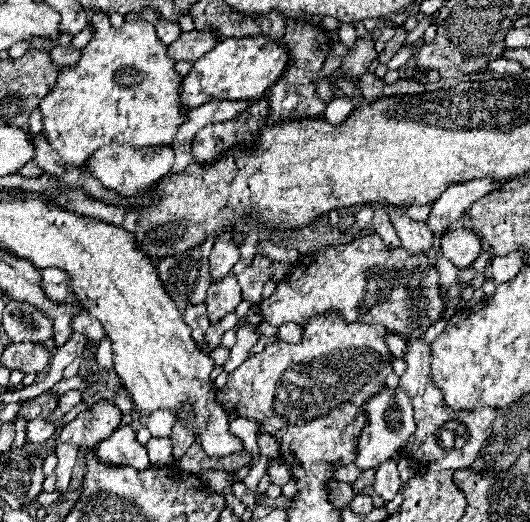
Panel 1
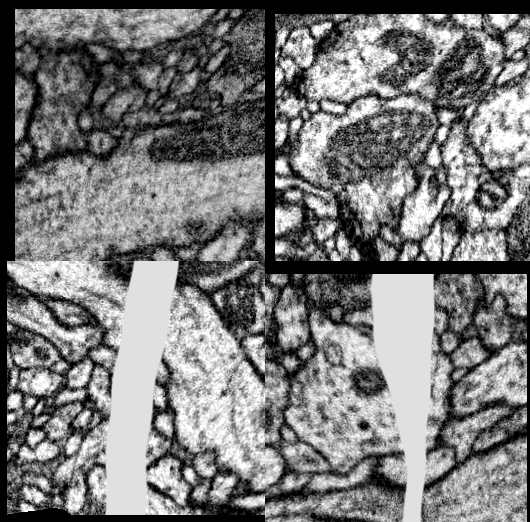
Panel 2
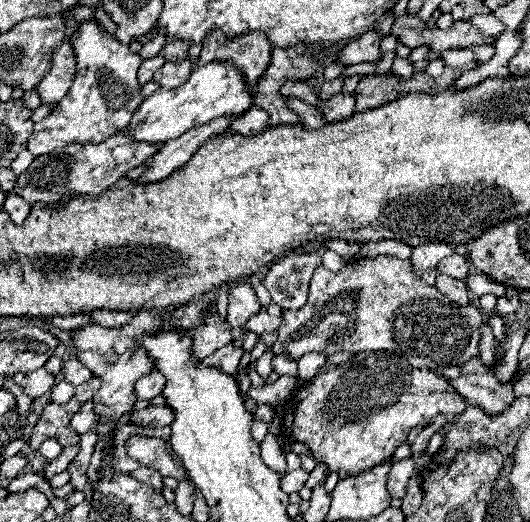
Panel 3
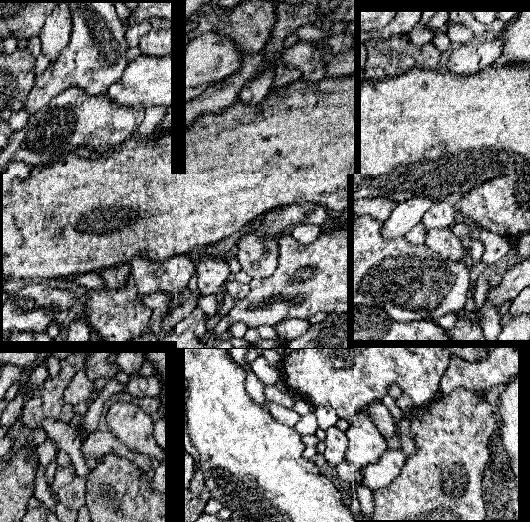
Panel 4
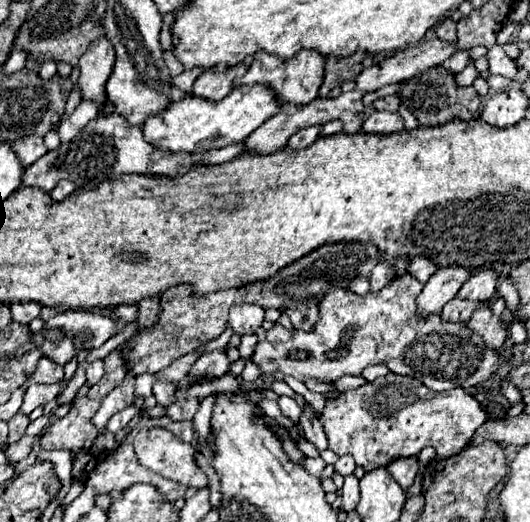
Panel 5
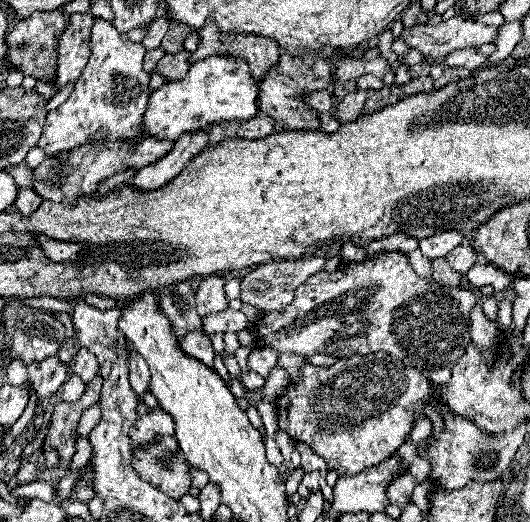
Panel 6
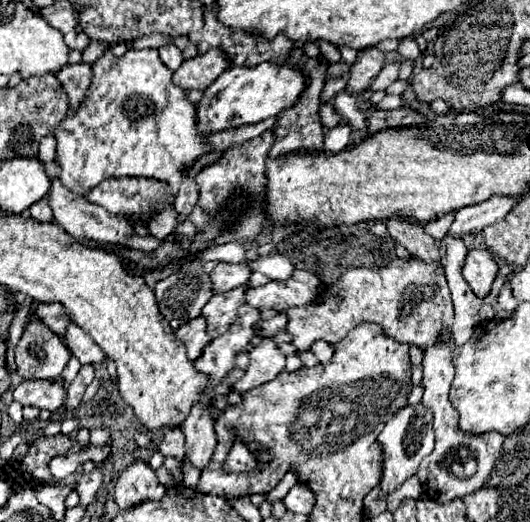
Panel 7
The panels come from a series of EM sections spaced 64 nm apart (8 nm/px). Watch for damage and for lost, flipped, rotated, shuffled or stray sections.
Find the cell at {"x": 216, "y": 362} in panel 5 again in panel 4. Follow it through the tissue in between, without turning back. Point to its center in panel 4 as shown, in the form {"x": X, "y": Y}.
{"x": 198, "y": 321}

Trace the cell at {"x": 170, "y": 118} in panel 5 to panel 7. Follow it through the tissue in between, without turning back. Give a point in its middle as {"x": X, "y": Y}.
{"x": 242, "y": 96}

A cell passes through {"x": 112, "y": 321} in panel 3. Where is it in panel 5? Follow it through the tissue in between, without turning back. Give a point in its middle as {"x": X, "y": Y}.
{"x": 149, "y": 311}

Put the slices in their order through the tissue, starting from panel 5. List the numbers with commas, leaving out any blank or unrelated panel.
5, 4, 3, 6, 2, 1, 7

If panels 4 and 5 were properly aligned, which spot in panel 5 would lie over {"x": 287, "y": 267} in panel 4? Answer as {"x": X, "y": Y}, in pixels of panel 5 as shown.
{"x": 332, "y": 321}

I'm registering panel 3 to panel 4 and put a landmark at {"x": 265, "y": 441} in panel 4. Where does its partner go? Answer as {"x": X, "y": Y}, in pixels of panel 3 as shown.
{"x": 260, "y": 489}

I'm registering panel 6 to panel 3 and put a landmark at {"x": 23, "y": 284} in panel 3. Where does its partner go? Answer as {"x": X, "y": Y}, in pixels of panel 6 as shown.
{"x": 33, "y": 270}

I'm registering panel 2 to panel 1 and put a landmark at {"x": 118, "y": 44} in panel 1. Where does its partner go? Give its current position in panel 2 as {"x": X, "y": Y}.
{"x": 347, "y": 350}

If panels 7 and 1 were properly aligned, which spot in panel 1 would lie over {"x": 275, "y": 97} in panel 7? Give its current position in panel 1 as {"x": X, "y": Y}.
{"x": 273, "y": 71}

